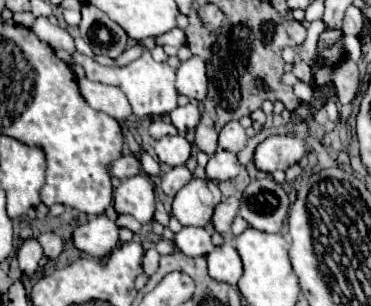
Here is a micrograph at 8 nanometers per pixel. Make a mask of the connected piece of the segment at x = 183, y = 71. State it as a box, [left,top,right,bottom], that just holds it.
[176,57,208,101]

